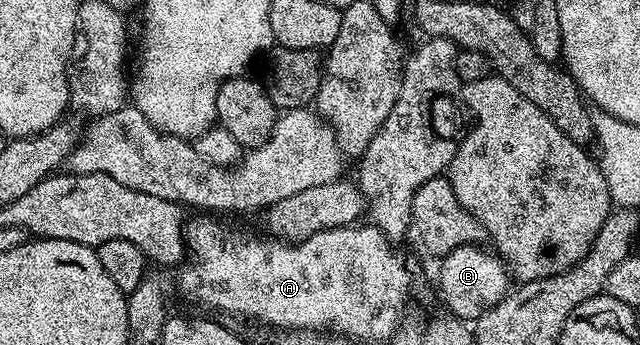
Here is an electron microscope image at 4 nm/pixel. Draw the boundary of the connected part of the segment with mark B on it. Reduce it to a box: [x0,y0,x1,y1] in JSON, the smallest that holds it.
[438,244,512,323]

